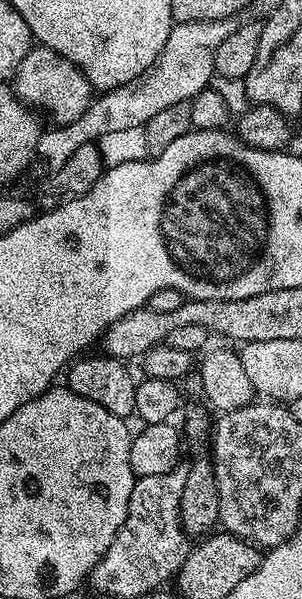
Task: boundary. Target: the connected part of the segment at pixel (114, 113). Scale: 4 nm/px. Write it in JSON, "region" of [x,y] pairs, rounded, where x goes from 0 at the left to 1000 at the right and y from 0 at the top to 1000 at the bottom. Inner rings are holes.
{"region":[[[791,28],[692,37],[579,38],[563,60],[550,60],[550,73],[520,93],[517,105],[474,130],[427,137],[421,144],[341,152],[328,160],[305,164],[272,194],[242,204],[189,209],[179,217],[149,215],[136,222],[119,249],[126,277],[136,277],[146,287],[205,280],[228,260],[252,249],[272,247],[272,240],[328,239],[331,230],[361,225],[364,220],[477,214],[523,187],[546,185],[576,174],[632,170],[642,160],[656,160],[656,154],[692,149],[715,124],[709,93],[722,87],[722,78],[795,40]]]}

